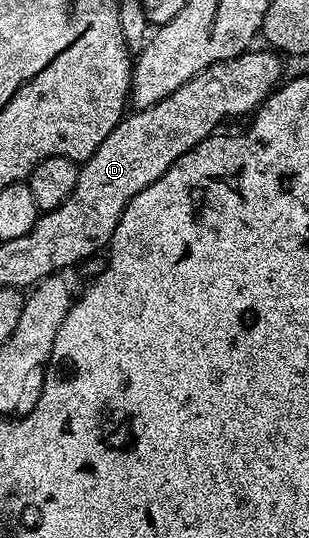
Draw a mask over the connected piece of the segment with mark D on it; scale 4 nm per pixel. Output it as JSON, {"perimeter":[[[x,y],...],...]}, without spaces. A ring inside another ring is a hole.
{"perimeter":[[[268,48],[256,49],[249,49],[247,52],[239,54],[237,58],[210,64],[210,68],[206,68],[195,74],[190,80],[186,80],[186,84],[182,84],[170,96],[158,100],[150,108],[136,110],[121,118],[114,128],[114,132],[110,132],[110,136],[106,136],[106,140],[102,140],[102,144],[96,149],[94,156],[90,156],[87,162],[79,167],[80,175],[74,184],[74,193],[58,208],[41,213],[40,217],[36,219],[34,228],[30,228],[30,232],[34,232],[32,238],[38,238],[40,252],[42,250],[50,252],[50,250],[54,250],[54,246],[58,246],[58,252],[62,254],[62,262],[65,262],[69,268],[75,267],[76,262],[82,261],[83,258],[98,253],[100,249],[101,253],[111,243],[114,228],[118,228],[118,220],[122,216],[126,204],[130,204],[130,200],[134,200],[134,196],[138,196],[138,192],[142,192],[142,188],[154,184],[154,180],[162,177],[183,154],[194,149],[204,138],[210,138],[217,133],[221,129],[220,122],[226,121],[227,118],[240,118],[243,114],[245,116],[251,115],[260,103],[277,86],[281,85],[282,79],[285,77],[279,53]]]}

